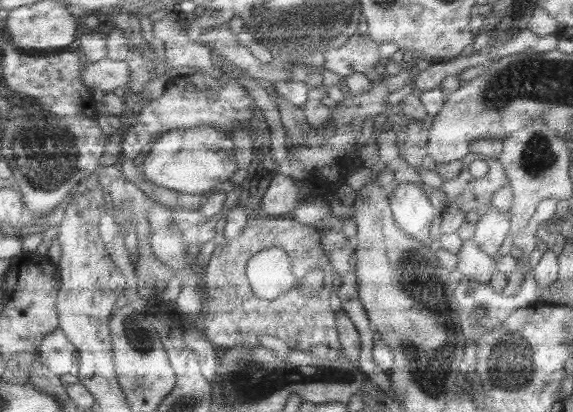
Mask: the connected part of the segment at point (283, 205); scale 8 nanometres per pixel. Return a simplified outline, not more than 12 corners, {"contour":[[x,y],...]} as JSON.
{"contour":[[289,175],[271,181],[257,215],[281,217],[295,211],[299,189]]}

